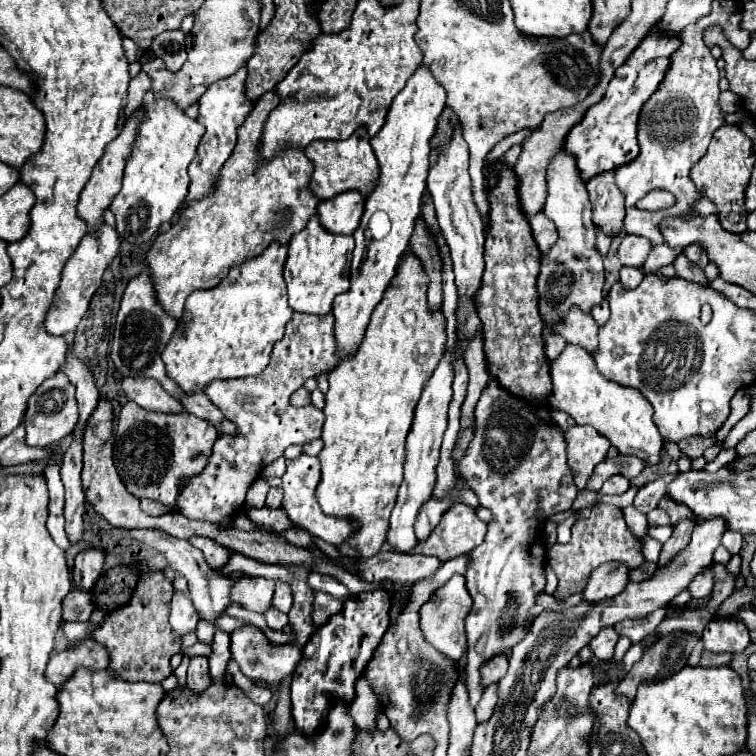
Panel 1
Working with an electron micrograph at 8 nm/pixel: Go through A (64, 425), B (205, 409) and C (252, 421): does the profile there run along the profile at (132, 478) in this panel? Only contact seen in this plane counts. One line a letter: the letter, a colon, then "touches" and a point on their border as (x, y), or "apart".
A: apart
B: touches (202, 419)
C: touches (200, 470)

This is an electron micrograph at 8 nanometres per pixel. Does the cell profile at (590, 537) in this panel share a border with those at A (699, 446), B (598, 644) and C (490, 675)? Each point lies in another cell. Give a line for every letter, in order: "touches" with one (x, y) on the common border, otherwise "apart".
A: apart
B: apart
C: apart

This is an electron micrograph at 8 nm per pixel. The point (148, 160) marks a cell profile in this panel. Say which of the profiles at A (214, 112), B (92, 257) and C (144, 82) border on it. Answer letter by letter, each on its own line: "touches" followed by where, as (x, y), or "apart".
A: touches (192, 159)
B: touches (118, 233)
C: touches (142, 98)

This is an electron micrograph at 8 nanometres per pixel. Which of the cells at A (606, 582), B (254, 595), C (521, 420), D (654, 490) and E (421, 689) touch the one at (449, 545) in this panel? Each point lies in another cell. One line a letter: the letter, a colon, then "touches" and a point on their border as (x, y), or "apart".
A: apart
B: apart
C: touches (482, 540)
D: apart
E: touches (454, 557)

